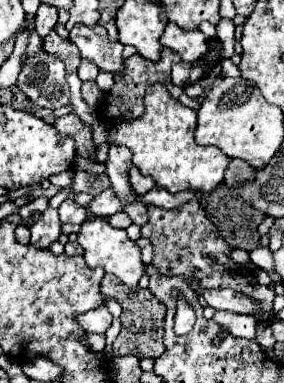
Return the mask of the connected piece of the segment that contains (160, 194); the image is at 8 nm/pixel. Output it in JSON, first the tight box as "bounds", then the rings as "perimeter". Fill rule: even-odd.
{"bounds":[137,185,201,209],"perimeter":[[[155,185],[149,193],[145,195],[139,195],[137,201],[141,201],[143,205],[155,205],[155,207],[161,207],[161,209],[175,209],[177,205],[183,205],[185,201],[189,199],[195,199],[195,197],[201,197],[201,193],[193,193],[193,191],[185,191],[185,193],[169,193],[165,189],[161,189],[159,185]]]}

